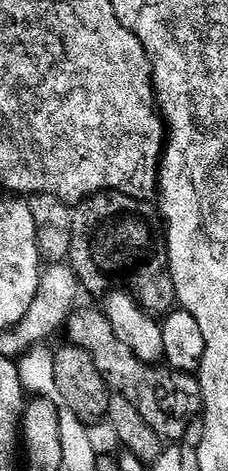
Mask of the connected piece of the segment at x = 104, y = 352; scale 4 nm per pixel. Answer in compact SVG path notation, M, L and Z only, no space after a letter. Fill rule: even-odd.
M99 309L73 310L66 323L68 342L77 346L81 352L92 355L96 359L96 368L108 384L109 389L127 399L139 408L150 428L154 428L165 442L179 443L183 441L188 430L188 417L198 414L198 380L195 375L178 372L166 366L160 366L158 372L150 374L150 364L137 357L136 353L120 340L114 328L108 323L108 317ZM171 394L170 411L166 409L166 400Z

